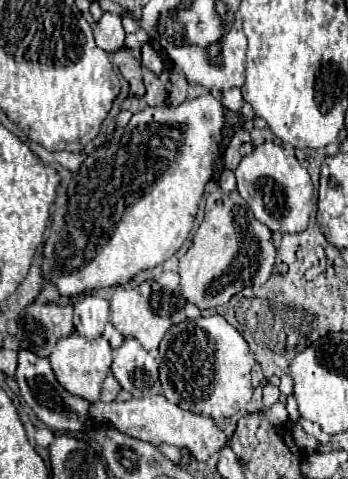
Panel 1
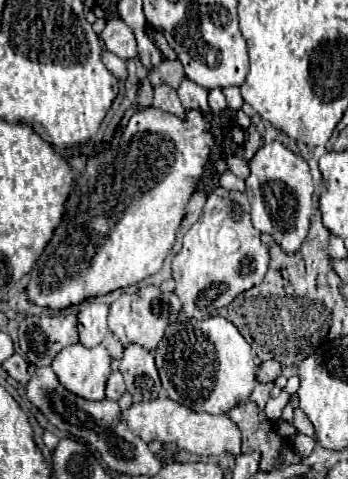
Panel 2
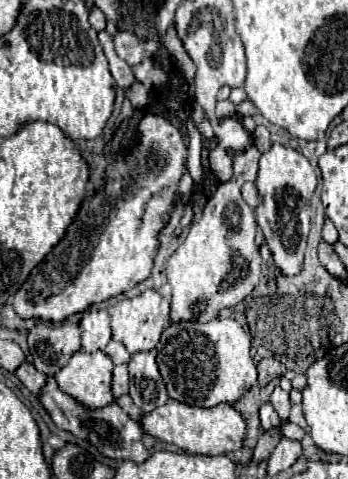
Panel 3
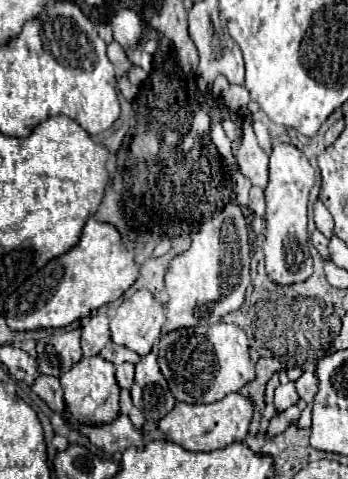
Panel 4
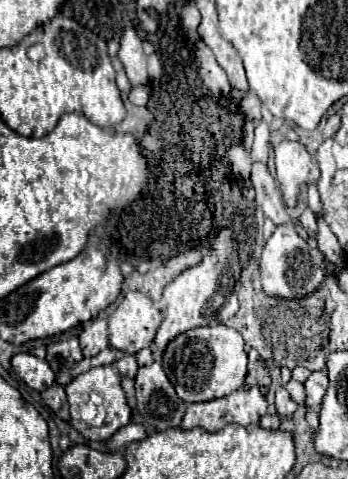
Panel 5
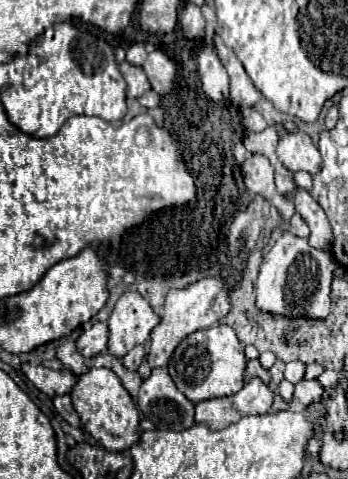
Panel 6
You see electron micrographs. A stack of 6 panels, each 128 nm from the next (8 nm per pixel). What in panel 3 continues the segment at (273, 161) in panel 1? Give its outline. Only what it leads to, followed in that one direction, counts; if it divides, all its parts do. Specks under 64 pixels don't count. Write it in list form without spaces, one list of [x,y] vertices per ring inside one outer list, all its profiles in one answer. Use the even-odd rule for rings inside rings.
[[[272,144],[268,152],[260,158],[260,168],[256,176],[256,188],[260,194],[260,204],[256,206],[256,220],[266,236],[266,244],[272,250],[276,266],[286,274],[294,276],[300,272],[304,260],[306,238],[310,232],[310,196],[316,190],[316,172],[294,148],[282,144]]]

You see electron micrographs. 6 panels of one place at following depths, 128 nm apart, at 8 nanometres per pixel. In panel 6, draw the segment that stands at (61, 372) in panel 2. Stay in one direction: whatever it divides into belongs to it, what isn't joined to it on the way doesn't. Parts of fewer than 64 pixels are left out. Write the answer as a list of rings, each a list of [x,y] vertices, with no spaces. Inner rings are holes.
[[[92,368],[86,374],[78,376],[78,382],[74,384],[72,392],[72,406],[82,418],[82,428],[96,438],[106,450],[128,450],[136,440],[138,440],[138,424],[140,424],[140,414],[118,380],[118,376],[108,370],[108,368]]]

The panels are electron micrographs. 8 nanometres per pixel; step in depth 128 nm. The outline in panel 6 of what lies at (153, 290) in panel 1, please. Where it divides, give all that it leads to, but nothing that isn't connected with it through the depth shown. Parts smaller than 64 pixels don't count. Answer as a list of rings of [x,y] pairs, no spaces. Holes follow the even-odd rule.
[[[124,292],[108,318],[108,352],[116,358],[122,358],[134,346],[146,344],[158,322],[158,314],[150,308],[140,292]]]

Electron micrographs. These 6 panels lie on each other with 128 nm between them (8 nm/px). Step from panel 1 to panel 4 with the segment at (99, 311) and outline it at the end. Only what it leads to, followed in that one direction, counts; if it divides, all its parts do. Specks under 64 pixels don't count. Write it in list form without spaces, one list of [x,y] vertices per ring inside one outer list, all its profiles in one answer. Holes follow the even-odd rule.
[[[92,312],[90,316],[80,320],[82,330],[82,356],[92,358],[96,356],[106,342],[110,342],[108,332],[108,316],[104,312]]]

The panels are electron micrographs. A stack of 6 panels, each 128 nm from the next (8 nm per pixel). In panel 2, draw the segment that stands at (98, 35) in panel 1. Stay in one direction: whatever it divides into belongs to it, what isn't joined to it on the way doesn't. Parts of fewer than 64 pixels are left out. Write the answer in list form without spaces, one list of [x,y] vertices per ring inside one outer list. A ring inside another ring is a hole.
[[[112,18],[106,22],[106,28],[100,34],[100,40],[104,42],[106,50],[110,50],[112,54],[116,54],[120,58],[124,58],[124,60],[136,58],[134,34],[120,18]]]

